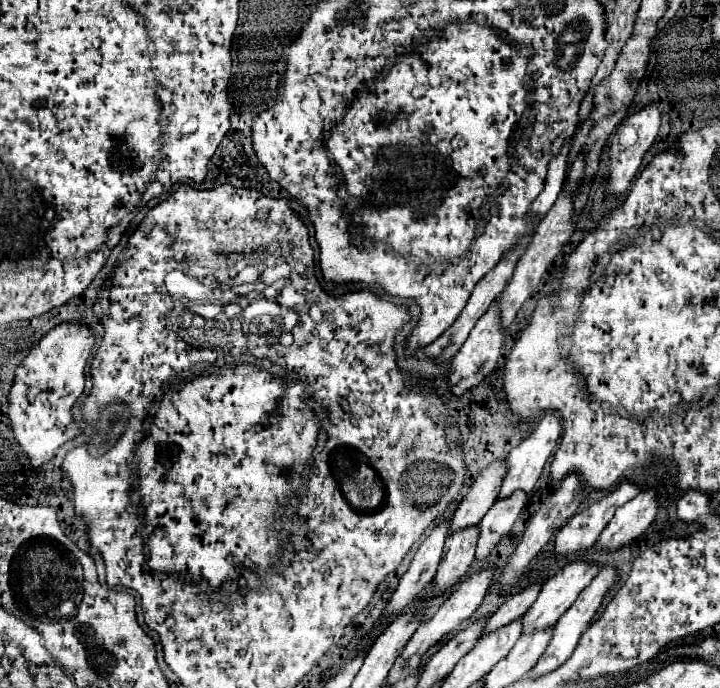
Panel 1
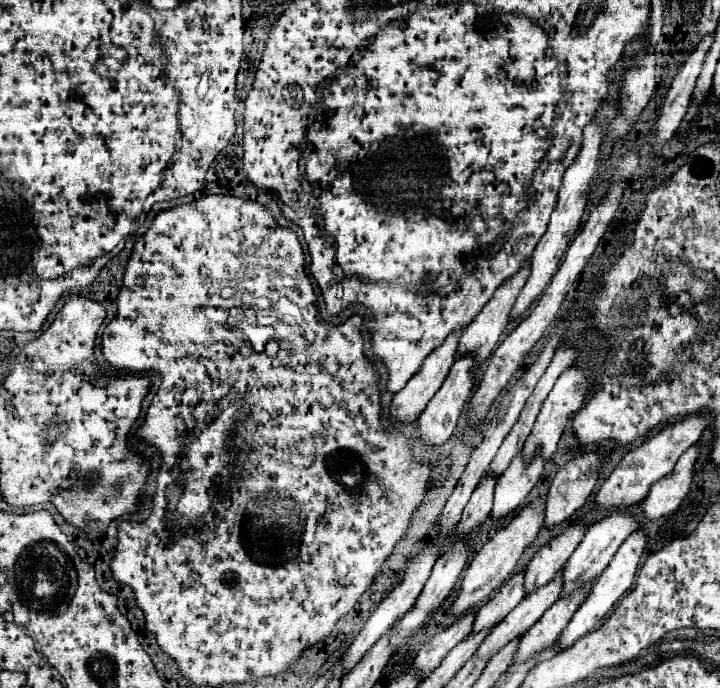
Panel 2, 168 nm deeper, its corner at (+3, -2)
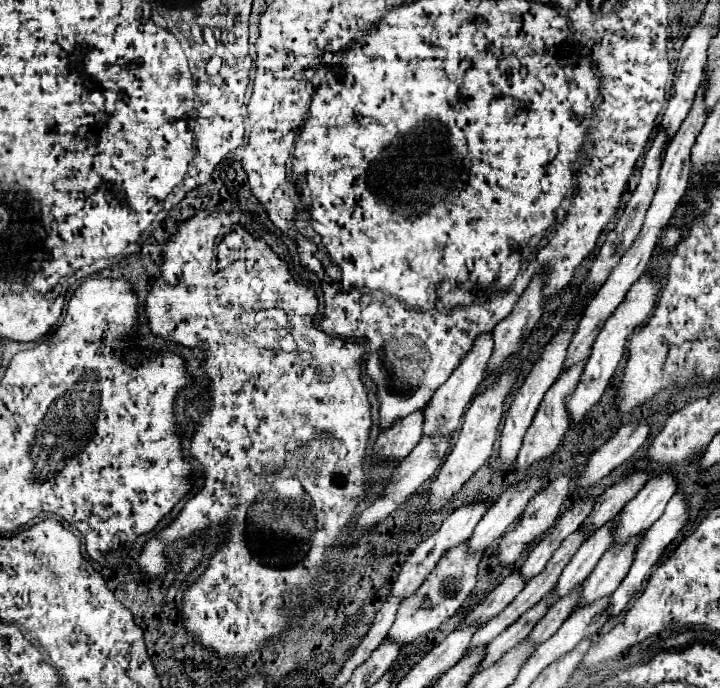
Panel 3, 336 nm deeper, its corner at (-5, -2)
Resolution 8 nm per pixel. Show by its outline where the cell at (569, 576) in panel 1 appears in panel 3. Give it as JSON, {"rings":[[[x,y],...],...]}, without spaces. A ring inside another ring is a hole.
{"rings":[[[660,472],[622,508],[620,522],[614,532],[614,542],[624,542],[644,530],[648,530],[664,512],[668,500],[676,494],[678,480],[668,472]]]}

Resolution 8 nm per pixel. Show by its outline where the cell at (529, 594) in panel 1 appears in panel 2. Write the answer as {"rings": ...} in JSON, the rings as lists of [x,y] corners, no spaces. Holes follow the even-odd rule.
{"rings":[[[574,524],[536,552],[536,556],[526,566],[526,574],[524,574],[526,596],[546,586],[556,576],[556,572],[560,572],[560,568],[564,566],[564,560],[572,556],[572,552],[576,550],[576,544],[580,544],[580,540],[584,538],[584,530],[586,528],[582,528],[580,524]]]}

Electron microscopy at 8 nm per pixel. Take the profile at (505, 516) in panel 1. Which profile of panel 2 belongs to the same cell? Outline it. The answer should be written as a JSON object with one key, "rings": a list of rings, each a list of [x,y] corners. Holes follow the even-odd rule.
{"rings":[[[518,454],[516,460],[512,460],[512,464],[508,466],[508,472],[504,472],[504,476],[500,476],[500,480],[496,482],[494,506],[490,518],[504,520],[508,514],[512,514],[540,480],[542,468],[544,464],[540,464],[540,460],[536,460],[532,468],[524,468],[524,464],[520,464],[520,454]]]}

